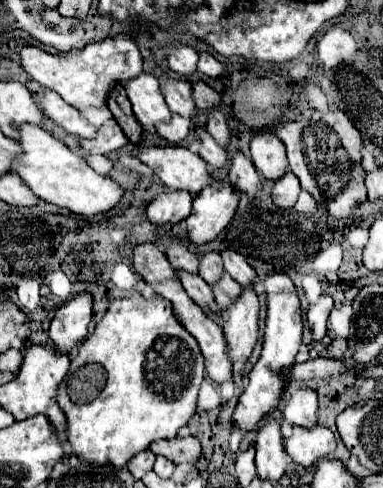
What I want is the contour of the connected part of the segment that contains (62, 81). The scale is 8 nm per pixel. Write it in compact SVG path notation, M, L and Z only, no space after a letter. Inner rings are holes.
M119 35L115 39L91 43L77 55L73 55L73 53L51 55L39 47L23 47L19 55L21 55L23 69L35 81L39 81L43 87L59 93L63 97L63 101L67 101L69 105L73 105L79 111L87 109L87 107L105 107L109 89L115 83L129 81L143 71L143 59L141 59L141 53L131 35Z

